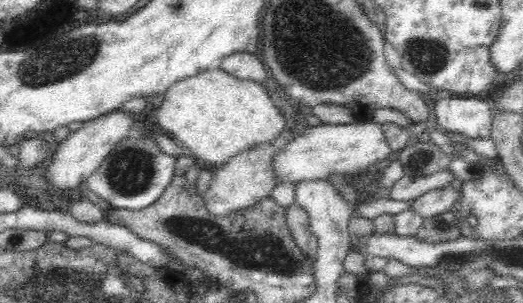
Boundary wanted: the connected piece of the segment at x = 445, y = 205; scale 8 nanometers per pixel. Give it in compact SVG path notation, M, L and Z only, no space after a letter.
M450 185L444 189L434 189L430 193L424 193L408 205L408 211L418 213L422 219L430 219L436 215L442 215L446 211L456 211L456 201L460 199L460 191L452 189Z

